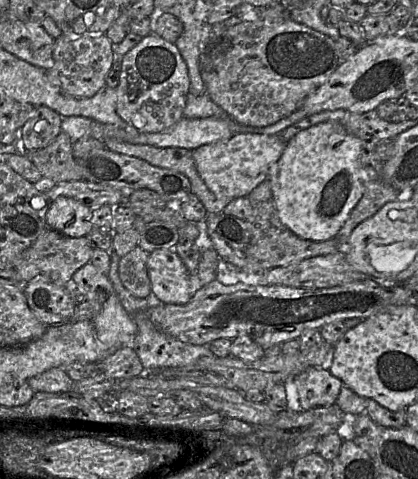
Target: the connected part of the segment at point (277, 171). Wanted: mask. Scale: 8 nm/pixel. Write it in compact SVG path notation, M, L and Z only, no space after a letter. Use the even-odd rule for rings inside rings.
M336 121L313 125L285 144L281 157L271 168L268 180L278 216L292 233L310 241L326 241L337 235L362 197L362 157L357 162L359 149L361 141Z

